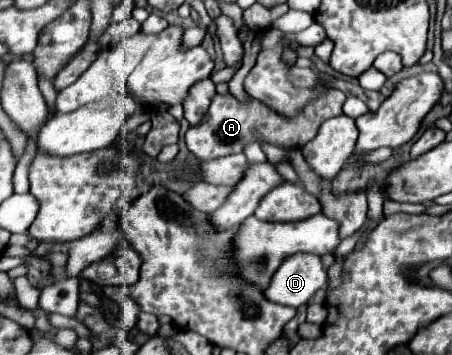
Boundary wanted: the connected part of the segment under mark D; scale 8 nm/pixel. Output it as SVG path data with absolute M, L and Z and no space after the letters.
M298 253L286 259L274 273L268 291L264 291L272 303L300 307L306 305L318 289L326 285L326 269L320 255Z

